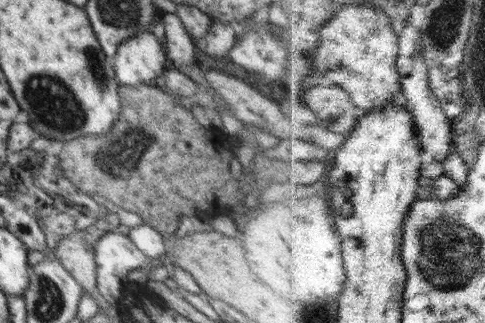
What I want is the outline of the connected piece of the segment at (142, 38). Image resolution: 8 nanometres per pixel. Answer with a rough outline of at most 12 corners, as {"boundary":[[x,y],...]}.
{"boundary":[[153,32],[124,40],[113,57],[122,85],[156,83],[169,67]]}

